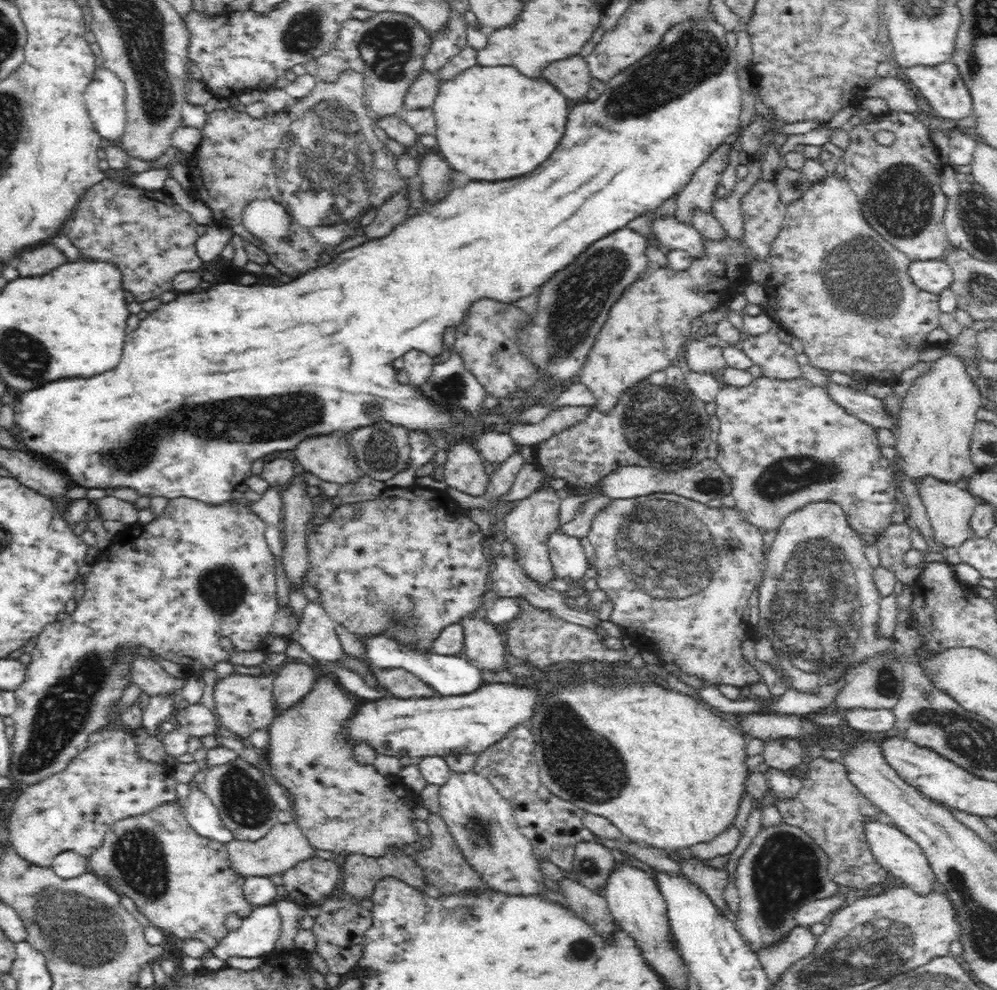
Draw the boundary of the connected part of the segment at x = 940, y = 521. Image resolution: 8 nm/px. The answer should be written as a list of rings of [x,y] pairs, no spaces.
[[[924,475],[914,483],[927,508],[927,517],[932,525],[932,540],[938,548],[958,548],[965,540],[971,538],[968,524],[979,502],[978,498],[962,486],[932,475]]]

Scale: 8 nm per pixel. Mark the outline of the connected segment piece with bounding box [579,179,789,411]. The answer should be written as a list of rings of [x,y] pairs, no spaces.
[[[761,179],[742,196],[740,210],[744,220],[744,234],[740,240],[732,236],[724,236],[722,240],[703,237],[704,254],[692,258],[690,268],[686,270],[672,270],[668,266],[648,266],[640,276],[626,287],[621,298],[614,302],[608,320],[598,331],[596,340],[588,353],[586,362],[581,368],[580,383],[588,386],[588,389],[596,395],[596,407],[602,411],[609,411],[619,399],[619,394],[626,388],[636,386],[638,382],[651,377],[652,374],[664,371],[672,366],[675,358],[678,358],[682,346],[688,344],[690,339],[690,326],[698,316],[703,316],[718,310],[726,302],[730,303],[731,296],[738,294],[738,286],[744,284],[744,277],[749,275],[752,262],[762,262],[769,257],[772,242],[782,231],[788,203],[780,199],[780,191],[776,181]]]

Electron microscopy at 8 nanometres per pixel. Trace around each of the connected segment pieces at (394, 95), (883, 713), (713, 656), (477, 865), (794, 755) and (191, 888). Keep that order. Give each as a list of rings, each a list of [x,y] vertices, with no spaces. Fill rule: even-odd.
[[[379,12],[366,20],[348,19],[343,22],[335,48],[328,54],[320,57],[317,64],[318,79],[326,82],[336,82],[342,72],[348,70],[359,72],[362,75],[363,83],[372,90],[378,86],[378,82],[386,82],[390,88],[390,116],[398,115],[403,110],[404,94],[408,92],[410,85],[417,77],[418,71],[423,67],[423,57],[430,48],[429,33],[416,22],[412,17],[396,12]]]
[[[854,707],[838,711],[842,722],[862,732],[888,732],[895,728],[895,717],[891,709],[865,709]]]
[[[655,492],[638,498],[614,499],[614,502],[606,510],[602,510],[594,518],[587,538],[594,546],[594,566],[597,572],[595,579],[598,590],[602,590],[606,594],[606,598],[612,602],[612,614],[609,620],[617,624],[635,644],[656,653],[664,662],[669,664],[670,660],[686,660],[680,664],[676,662],[676,666],[673,667],[680,667],[682,671],[696,675],[704,682],[714,686],[730,684],[730,686],[737,686],[741,689],[763,680],[758,670],[744,658],[742,644],[746,640],[752,640],[752,634],[750,634],[750,598],[752,598],[752,594],[758,596],[760,584],[762,584],[764,574],[768,570],[769,554],[766,554],[764,533],[760,531],[760,528],[749,524],[741,510],[736,507],[728,508],[724,505],[719,508],[708,507],[707,503],[690,500],[671,492]]]
[[[474,770],[452,771],[451,776],[448,776],[448,780],[440,787],[438,802],[440,803],[441,817],[462,857],[474,872],[477,872],[487,887],[512,893],[512,895],[544,894],[546,885],[539,869],[538,859],[534,856],[531,840],[520,831],[512,805],[499,794],[499,790],[492,785],[488,777],[480,776]]]
[[[770,737],[762,744],[762,758],[769,767],[793,769],[801,764],[804,750],[796,737]]]
[[[179,802],[166,803],[140,816],[130,816],[127,819],[116,821],[110,827],[110,830],[105,833],[104,844],[89,858],[89,865],[90,870],[94,868],[104,878],[108,878],[108,884],[112,884],[112,888],[116,888],[116,892],[126,894],[128,898],[132,898],[136,902],[139,912],[148,918],[151,925],[157,926],[162,931],[171,933],[183,940],[192,938],[202,940],[206,944],[208,951],[214,948],[229,933],[228,928],[226,928],[226,918],[230,914],[238,914],[238,916],[243,918],[247,917],[253,910],[253,907],[247,903],[241,891],[244,878],[239,874],[234,874],[230,871],[230,867],[228,867],[228,851],[226,850],[226,845],[210,840],[209,838],[198,836],[187,821],[183,804]]]

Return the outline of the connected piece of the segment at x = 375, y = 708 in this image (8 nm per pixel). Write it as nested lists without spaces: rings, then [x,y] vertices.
[[[487,683],[478,687],[474,692],[454,696],[420,697],[419,699],[401,699],[386,696],[378,700],[362,703],[360,711],[347,727],[347,734],[355,744],[367,742],[376,748],[379,755],[410,757],[413,761],[422,756],[442,756],[448,754],[480,754],[498,740],[502,740],[514,726],[528,724],[532,717],[535,700],[540,694],[530,686],[506,683]]]

